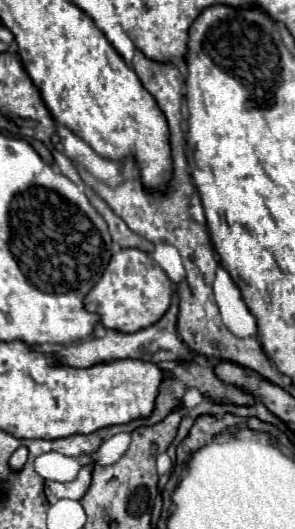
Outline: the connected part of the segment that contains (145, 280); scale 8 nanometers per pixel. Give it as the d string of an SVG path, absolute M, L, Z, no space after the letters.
M125 248L111 258L101 280L87 294L85 308L99 314L105 328L137 332L155 324L155 320L159 320L167 312L171 298L173 282L169 280L167 272L147 252L139 248Z

